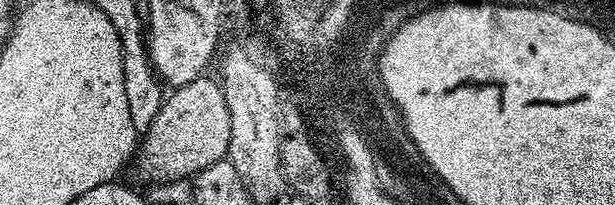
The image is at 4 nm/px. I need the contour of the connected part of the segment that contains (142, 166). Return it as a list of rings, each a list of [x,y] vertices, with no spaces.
[[[209,78],[196,79],[164,96],[159,113],[155,113],[155,121],[151,121],[135,152],[137,171],[143,178],[153,179],[149,181],[154,184],[185,181],[208,172],[228,156],[231,113],[220,82]]]

